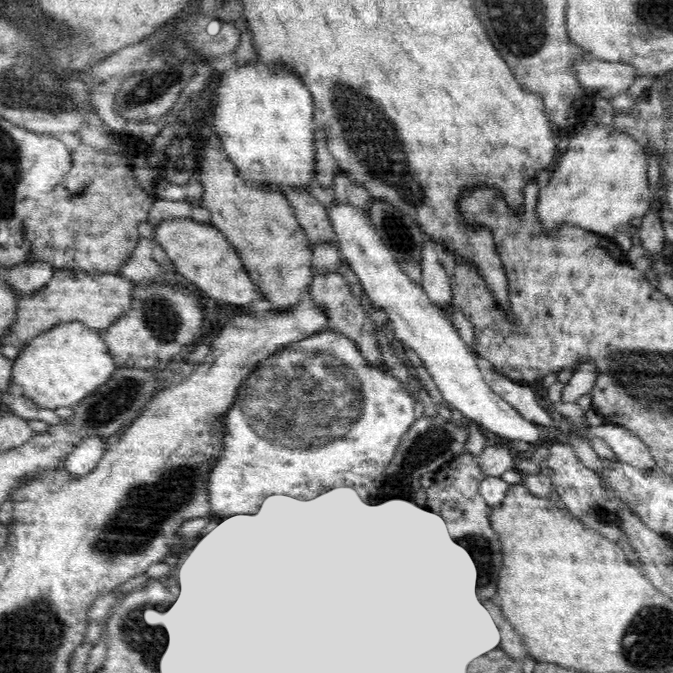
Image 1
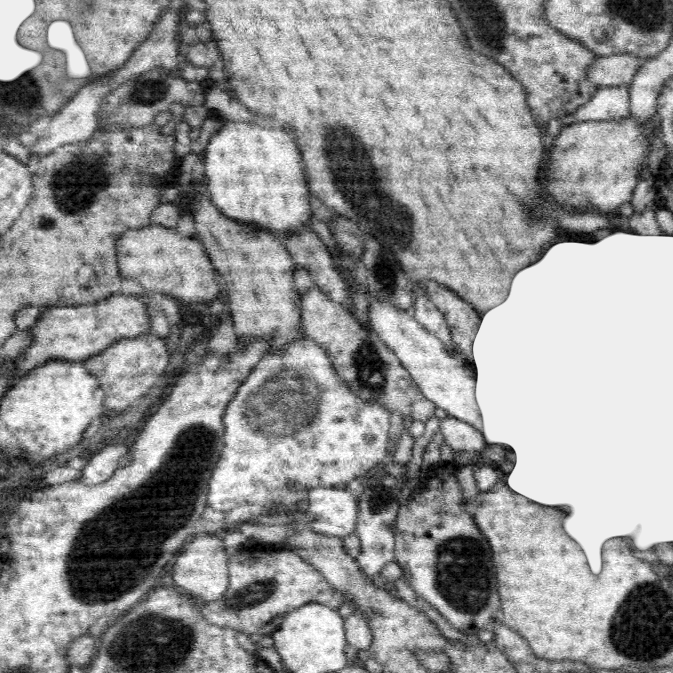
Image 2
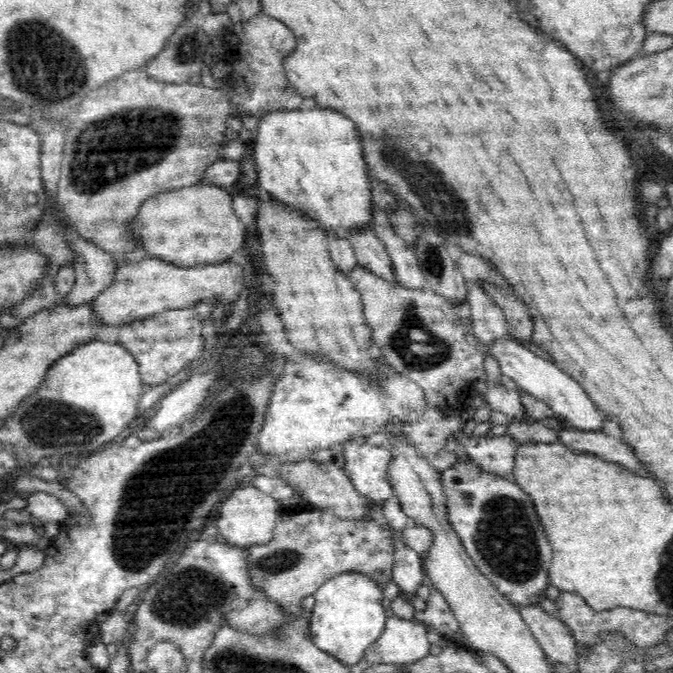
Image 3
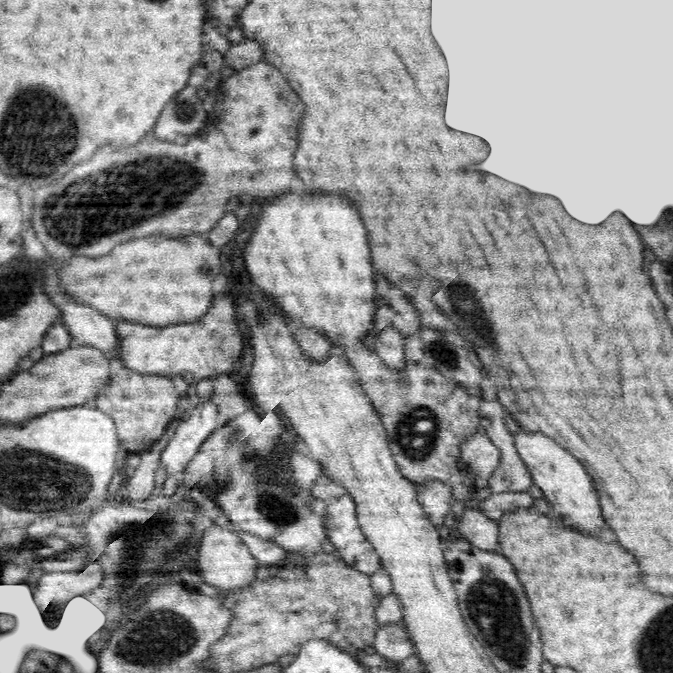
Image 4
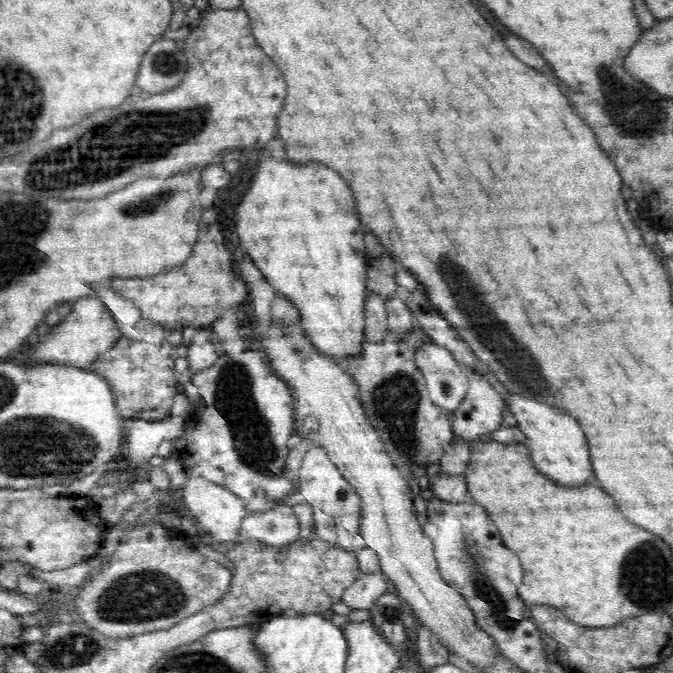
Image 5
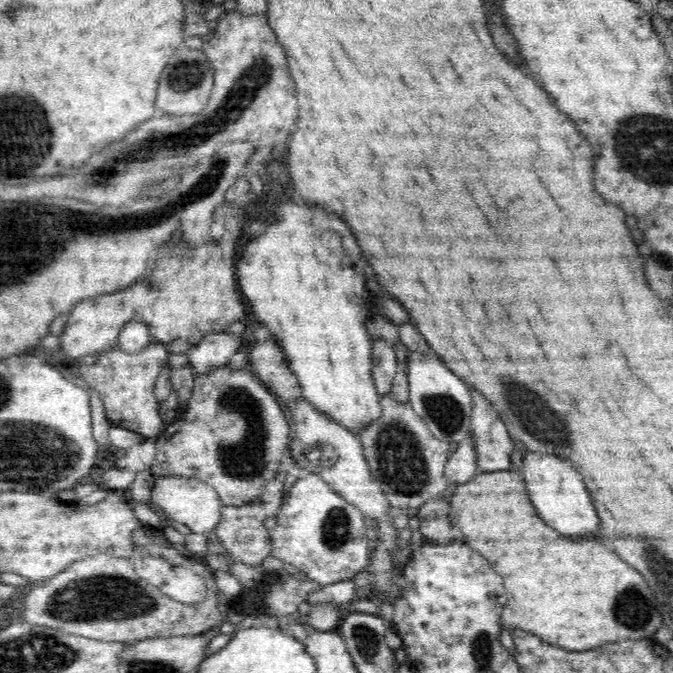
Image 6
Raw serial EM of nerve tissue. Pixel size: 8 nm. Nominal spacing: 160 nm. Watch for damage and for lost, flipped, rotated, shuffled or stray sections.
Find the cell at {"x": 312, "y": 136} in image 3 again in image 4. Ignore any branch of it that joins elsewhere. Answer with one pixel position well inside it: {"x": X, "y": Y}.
{"x": 310, "y": 254}

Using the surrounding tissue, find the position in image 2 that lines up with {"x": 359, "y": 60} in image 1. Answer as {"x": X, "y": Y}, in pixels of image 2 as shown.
{"x": 321, "y": 73}

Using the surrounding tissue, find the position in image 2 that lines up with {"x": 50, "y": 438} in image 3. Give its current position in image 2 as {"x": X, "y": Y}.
{"x": 8, "y": 467}

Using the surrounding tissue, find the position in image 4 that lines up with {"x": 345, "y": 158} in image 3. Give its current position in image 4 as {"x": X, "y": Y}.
{"x": 331, "y": 227}

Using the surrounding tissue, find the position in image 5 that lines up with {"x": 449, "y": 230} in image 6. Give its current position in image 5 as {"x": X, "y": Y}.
{"x": 448, "y": 199}

